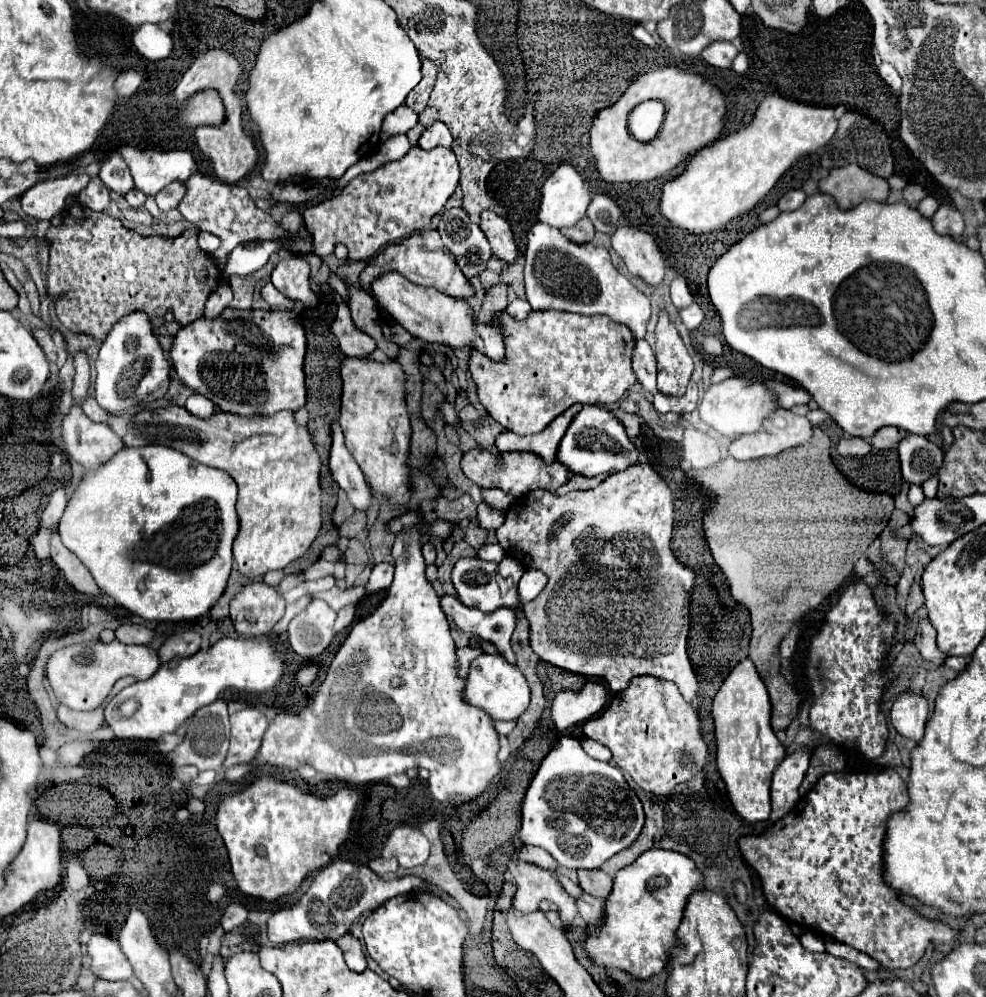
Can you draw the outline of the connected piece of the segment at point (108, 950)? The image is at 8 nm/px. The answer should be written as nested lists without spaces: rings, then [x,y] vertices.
[[[92,935],[88,941],[90,971],[98,979],[106,981],[126,981],[132,977],[130,963],[122,953],[120,945],[110,945],[110,937]]]

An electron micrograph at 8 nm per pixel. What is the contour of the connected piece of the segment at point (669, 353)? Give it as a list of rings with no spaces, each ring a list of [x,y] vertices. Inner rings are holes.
[[[660,311],[654,335],[654,351],[658,361],[658,389],[666,395],[680,397],[686,393],[694,363],[666,311]]]

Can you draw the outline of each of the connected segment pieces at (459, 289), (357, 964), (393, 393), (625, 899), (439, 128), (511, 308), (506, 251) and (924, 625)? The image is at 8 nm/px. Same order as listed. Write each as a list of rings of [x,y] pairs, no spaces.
[[[426,229],[426,231],[418,231],[406,239],[402,239],[396,245],[386,247],[384,251],[380,251],[376,257],[372,257],[366,265],[366,269],[360,275],[360,287],[364,291],[370,291],[370,283],[380,277],[386,271],[398,271],[402,273],[406,279],[410,279],[416,285],[426,285],[426,287],[434,287],[446,295],[452,295],[456,299],[464,299],[474,295],[474,289],[470,285],[470,281],[462,275],[462,271],[456,265],[454,255],[446,249],[446,245],[440,241],[440,233],[438,229]]]
[[[350,933],[340,937],[336,941],[336,945],[344,951],[344,961],[348,965],[350,971],[356,971],[356,973],[362,973],[366,969],[366,955],[362,951],[362,945],[356,937],[352,937]]]
[[[344,357],[342,375],[342,405],[340,427],[346,437],[346,447],[366,475],[366,481],[378,493],[388,495],[398,507],[410,499],[406,465],[410,449],[410,415],[406,409],[406,375],[398,361],[380,363],[374,359]]]
[[[648,849],[634,865],[616,873],[612,893],[606,899],[602,927],[588,925],[590,937],[584,943],[586,953],[604,969],[620,967],[640,979],[660,973],[670,959],[670,951],[678,945],[676,929],[688,897],[700,891],[702,883],[704,877],[690,857],[668,849]]]
[[[438,121],[438,123],[430,125],[430,127],[422,133],[422,137],[420,137],[420,141],[418,141],[418,147],[422,147],[422,149],[452,147],[452,135],[450,135],[448,127]]]
[[[514,299],[508,307],[508,313],[512,315],[512,317],[516,317],[516,319],[526,319],[528,317],[528,313],[532,311],[532,307],[530,307],[530,303],[526,301],[526,299]]]
[[[484,211],[480,215],[480,219],[482,219],[480,229],[484,231],[486,239],[490,241],[492,255],[496,255],[498,259],[502,259],[506,263],[514,263],[518,257],[518,249],[516,249],[514,235],[512,235],[508,221],[492,211]]]
[[[928,619],[918,621],[914,643],[920,649],[924,659],[928,659],[930,663],[936,663],[936,665],[944,665],[946,655],[942,655],[942,651],[936,647],[936,631]]]

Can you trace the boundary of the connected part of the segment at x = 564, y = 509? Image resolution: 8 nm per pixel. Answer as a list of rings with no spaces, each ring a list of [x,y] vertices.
[[[646,463],[612,473],[590,491],[570,491],[556,497],[550,491],[538,489],[516,499],[496,537],[506,555],[516,557],[526,569],[534,567],[544,571],[548,577],[546,589],[522,605],[530,623],[532,651],[554,667],[606,681],[614,693],[624,691],[638,675],[652,675],[676,683],[682,697],[694,703],[698,679],[688,657],[688,605],[696,575],[674,557],[670,549],[672,527],[672,492],[666,481]]]

